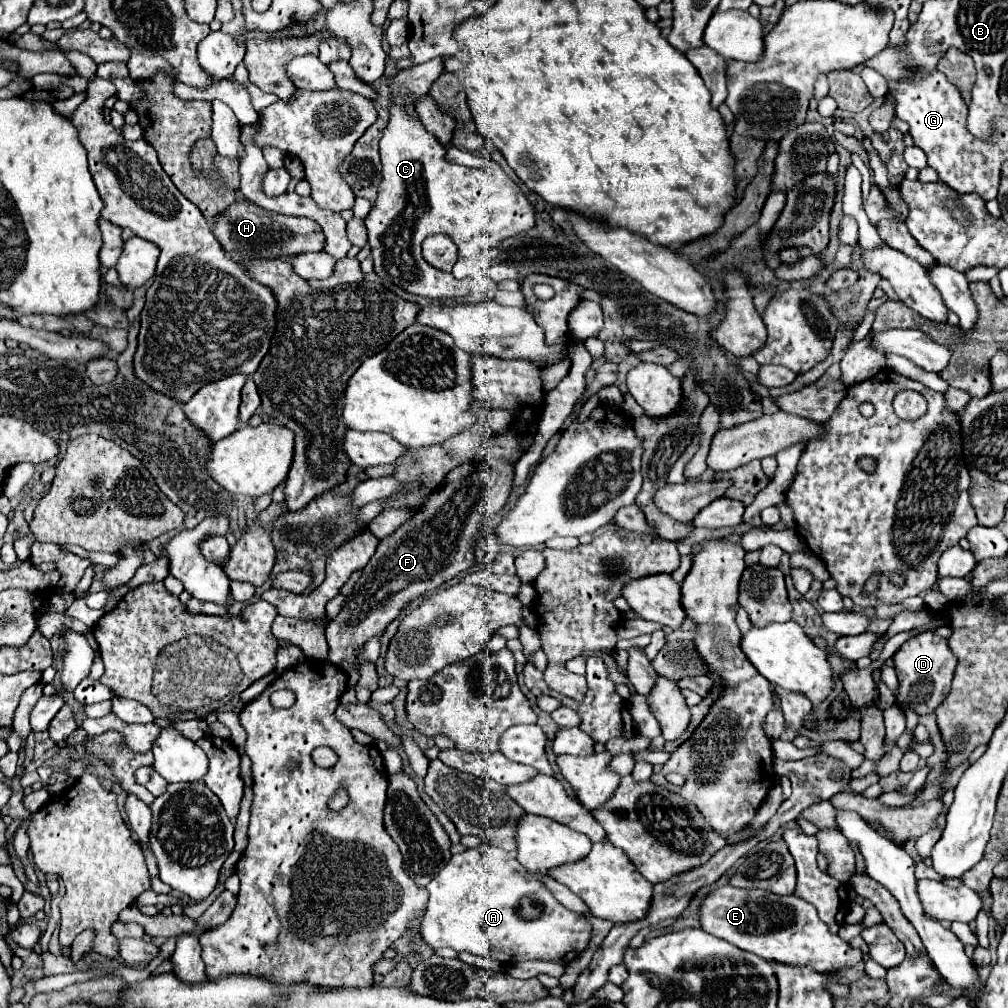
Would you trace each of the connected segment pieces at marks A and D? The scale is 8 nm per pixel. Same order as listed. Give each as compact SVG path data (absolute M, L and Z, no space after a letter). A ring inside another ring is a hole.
M480 843L460 855L452 855L448 865L426 885L426 889L430 901L422 919L422 937L434 951L440 947L452 947L454 951L486 955L511 964L528 959L560 961L580 955L588 947L592 935L592 927L584 915L568 911L540 879L526 875L526 869L516 859L516 851L504 851L492 843Z
M926 631L926 633L918 633L912 639L908 639L892 657L896 663L896 673L900 679L900 695L898 701L908 703L908 707L912 707L918 715L926 715L932 713L948 695L950 691L950 683L954 677L954 669L958 665L956 655L952 653L952 649L948 647L948 639Z

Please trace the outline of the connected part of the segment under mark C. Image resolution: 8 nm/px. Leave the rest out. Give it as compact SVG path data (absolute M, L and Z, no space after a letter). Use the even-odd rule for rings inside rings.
M434 57L434 59L430 59L430 61L426 61L426 63L422 63L422 65L416 65L416 67L412 67L412 69L402 69L394 79L392 79L392 91L394 91L394 107L392 107L392 111L390 111L390 123L388 123L388 127L386 127L386 131L384 131L384 137L380 139L380 163L382 163L382 181L380 181L380 185L378 185L378 197L376 197L376 203L372 205L372 211L368 213L368 219L366 219L366 229L368 229L368 245L370 245L370 251L372 251L372 261L374 261L374 271L376 271L376 275L378 277L382 277L384 281L390 281L392 285L396 283L398 287L402 287L404 291L408 291L408 293L412 293L412 295L420 295L420 297L426 297L426 299L430 300L438 300L444 301L447 299L454 299L456 301L462 302L460 300L465 300L465 296L470 295L475 301L475 303L480 302L482 300L490 300L488 299L488 293L496 287L496 292L498 290L497 284L489 277L488 270L491 266L491 262L499 262L500 259L504 259L504 254L499 252L499 246L504 239L508 239L508 237L514 237L514 235L518 235L518 233L524 233L524 231L530 231L530 229L534 229L536 227L536 217L534 217L534 205L526 199L526 195L522 193L522 189L518 187L518 183L514 183L506 173L504 173L504 169L498 165L498 163L494 163L492 165L492 169L470 169L470 167L464 167L464 165L456 165L456 163L448 163L446 161L446 147L438 141L438 139L434 139L434 135L432 133L428 133L428 131L424 131L424 127L418 123L418 119L414 119L414 121L410 121L410 117L406 115L406 103L408 103L408 99L412 99L412 103L416 103L416 99L420 99L420 97L424 97L428 91L430 91L430 87L432 87L432 81L436 81L440 75L442 75L442 71L444 71L444 57ZM436 233L444 233L444 235L448 235L458 247L458 259L470 259L470 275L468 277L462 277L462 279L458 279L458 277L454 277L454 273L445 273L444 271L440 271L440 269L434 269L432 265L428 265L424 259L422 259L422 255L420 255L420 243L423 240L431 235L436 235Z

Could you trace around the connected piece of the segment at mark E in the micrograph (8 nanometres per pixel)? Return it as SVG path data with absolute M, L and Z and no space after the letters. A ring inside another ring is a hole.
M734 885L712 891L700 907L702 929L766 961L812 967L818 973L838 973L862 961L862 951L830 933L816 909L796 895L774 895L764 889L740 889Z

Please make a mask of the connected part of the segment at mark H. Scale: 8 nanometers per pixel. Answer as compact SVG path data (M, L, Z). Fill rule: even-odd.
M240 199L228 205L222 213L212 217L212 231L224 251L230 253L234 261L244 259L284 259L300 253L322 251L324 247L324 233L320 225L306 219L306 217L286 217L274 211L264 211L260 205Z

